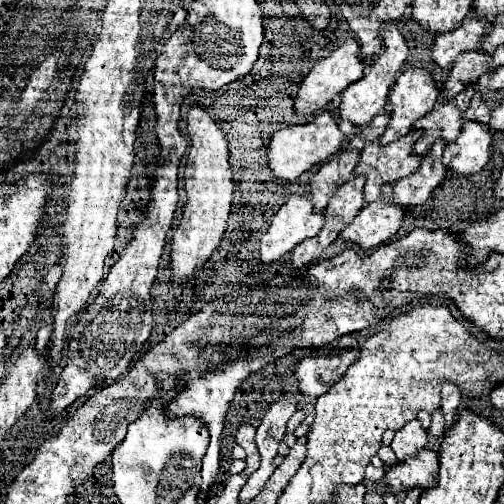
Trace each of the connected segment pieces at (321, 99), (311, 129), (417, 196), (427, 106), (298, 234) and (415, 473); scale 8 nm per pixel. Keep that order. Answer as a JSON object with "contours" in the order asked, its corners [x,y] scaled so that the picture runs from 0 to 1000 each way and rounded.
{"contours":[[[[704,75],[685,79],[661,107],[653,107],[649,115],[633,119],[621,139],[609,147],[609,155],[597,163],[593,183],[589,183],[589,198],[585,198],[585,214],[593,230],[617,230],[629,218],[637,222],[673,183],[681,183],[692,167],[700,167],[704,159],[712,159],[724,143],[720,131],[720,115],[716,115],[716,99]]],[[[641,222],[621,242],[577,246],[542,266],[534,294],[530,294],[530,321],[534,321],[538,341],[554,357],[589,357],[621,325],[645,321],[649,313],[669,306],[673,294],[681,290],[681,278],[685,278],[685,270],[681,270],[669,238],[653,222]]],[[[867,278],[855,290],[851,306],[839,310],[831,337],[808,353],[796,353],[784,361],[784,385],[780,385],[784,405],[792,405],[800,413],[843,405],[843,397],[851,393],[859,373],[871,369],[887,345],[887,329],[875,321],[883,290],[887,290],[883,278]]],[[[808,135],[784,163],[780,183],[772,190],[776,202],[776,242],[764,266],[752,274],[756,286],[772,286],[792,278],[796,270],[819,258],[819,246],[855,222],[863,198],[871,190],[867,167],[851,139],[843,135]]],[[[581,385],[558,413],[538,429],[538,444],[514,480],[514,512],[522,524],[558,516],[565,500],[577,500],[597,476],[609,476],[645,444],[641,421],[621,421],[613,385]]],[[[835,889],[827,905],[812,905],[808,913],[776,925],[760,948],[760,960],[768,968],[780,968],[784,980],[823,964],[855,968],[867,960],[867,937],[871,937],[871,897]]]]}

